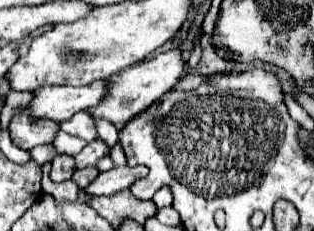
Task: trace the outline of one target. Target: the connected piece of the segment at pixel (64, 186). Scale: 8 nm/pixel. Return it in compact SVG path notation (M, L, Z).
M51 162L42 166L42 191L50 193L55 199L67 199L67 201L77 201L79 195L79 185L75 181L64 181L53 183L49 175Z

